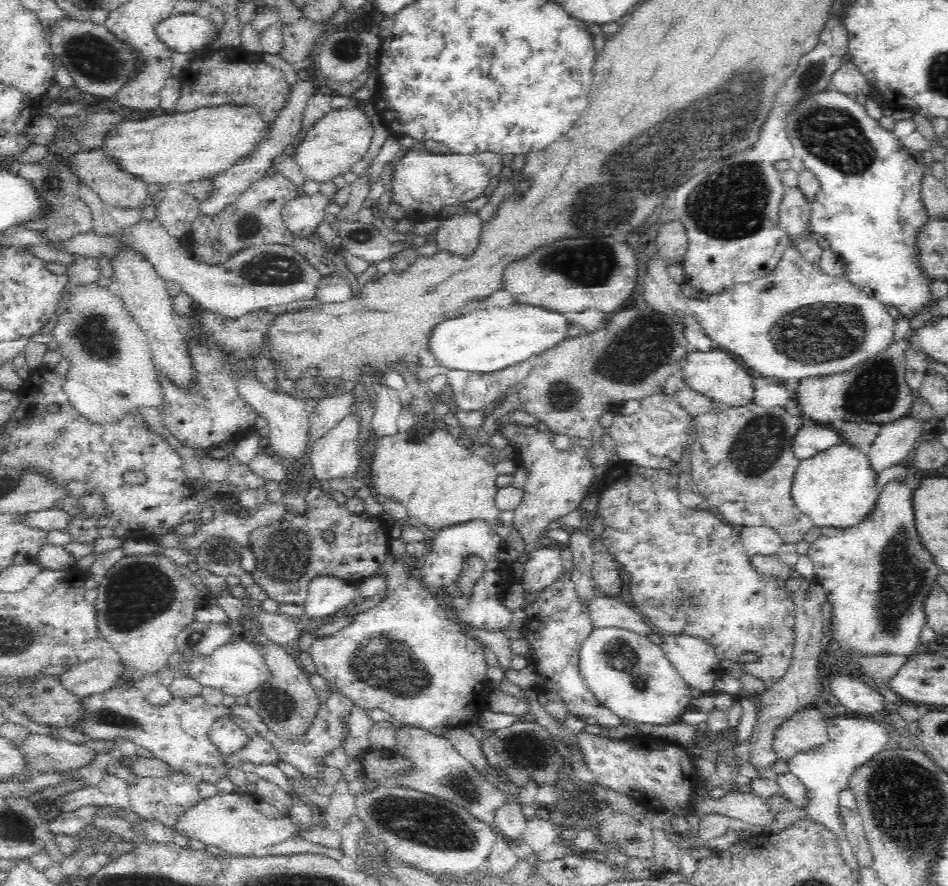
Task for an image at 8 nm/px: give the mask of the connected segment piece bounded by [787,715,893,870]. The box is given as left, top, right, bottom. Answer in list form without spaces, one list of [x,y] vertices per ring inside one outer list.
[[[849,715],[846,717],[828,718],[827,731],[829,739],[825,743],[812,747],[810,750],[795,754],[788,762],[788,773],[800,779],[808,789],[808,806],[806,806],[807,818],[818,823],[824,823],[828,829],[838,835],[838,846],[847,866],[851,870],[859,867],[858,861],[851,851],[851,846],[845,839],[842,831],[843,823],[839,817],[839,795],[848,787],[849,778],[854,774],[858,766],[888,747],[893,739],[887,722],[876,721]]]

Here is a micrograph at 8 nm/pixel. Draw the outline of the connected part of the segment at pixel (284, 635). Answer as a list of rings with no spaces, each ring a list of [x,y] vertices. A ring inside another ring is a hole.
[[[257,605],[251,611],[255,613],[257,620],[261,623],[264,634],[273,643],[288,644],[288,642],[295,642],[300,638],[301,631],[289,616],[280,612],[266,612]]]

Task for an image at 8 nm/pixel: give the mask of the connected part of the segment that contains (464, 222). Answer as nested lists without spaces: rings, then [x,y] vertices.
[[[478,212],[454,215],[446,220],[440,219],[440,226],[433,239],[437,241],[437,248],[460,258],[470,258],[480,242],[480,220]]]

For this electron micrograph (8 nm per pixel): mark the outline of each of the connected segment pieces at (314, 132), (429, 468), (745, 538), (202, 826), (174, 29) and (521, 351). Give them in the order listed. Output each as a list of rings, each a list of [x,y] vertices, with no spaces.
[[[358,106],[332,109],[305,130],[304,138],[296,148],[294,162],[300,166],[306,180],[320,183],[331,181],[334,176],[350,172],[352,166],[362,160],[371,146],[373,132],[370,118]]]
[[[431,417],[422,418],[418,424],[414,424],[404,432],[398,431],[394,436],[380,437],[375,444],[370,470],[373,475],[373,489],[383,497],[396,498],[406,506],[410,517],[417,518],[433,532],[471,521],[483,521],[503,539],[508,539],[510,536],[511,530],[501,524],[500,510],[495,504],[499,490],[496,486],[499,472],[494,469],[493,460],[482,459],[474,454],[474,451],[470,451],[468,446],[458,438],[455,431],[439,422],[432,422]]]
[[[748,526],[740,528],[741,540],[747,555],[777,555],[783,541],[776,529],[766,526]]]
[[[232,782],[230,783],[230,793],[218,793],[217,795],[213,795],[212,797],[200,799],[198,804],[194,806],[194,808],[190,808],[182,818],[180,818],[180,822],[178,822],[174,830],[178,831],[180,834],[183,834],[188,839],[196,839],[201,842],[203,842],[205,845],[214,845],[218,846],[218,848],[222,848],[222,850],[228,850],[228,852],[232,852],[232,854],[244,854],[248,848],[246,848],[246,844],[250,844],[250,846],[272,846],[272,844],[278,844],[278,842],[284,842],[286,840],[286,836],[292,836],[294,832],[296,831],[296,828],[291,820],[291,817],[288,816],[288,814],[283,814],[280,812],[276,806],[273,804],[270,804],[269,802],[266,802],[263,800],[261,796],[256,794],[247,794],[243,795],[241,793],[241,789],[238,789]]]
[[[176,13],[156,24],[156,35],[170,51],[198,54],[207,50],[218,37],[217,28],[208,19],[195,14]]]
[[[514,306],[474,310],[468,316],[442,320],[432,327],[427,348],[437,365],[445,370],[463,370],[490,374],[504,370],[526,359],[533,359],[542,351],[568,338],[568,324],[557,312],[537,306]]]

